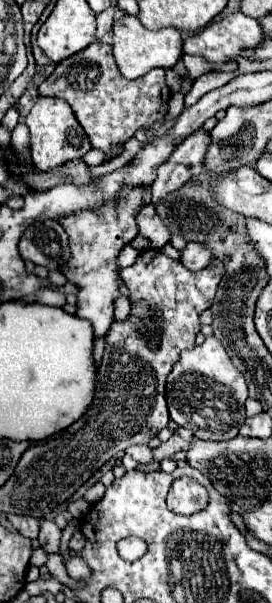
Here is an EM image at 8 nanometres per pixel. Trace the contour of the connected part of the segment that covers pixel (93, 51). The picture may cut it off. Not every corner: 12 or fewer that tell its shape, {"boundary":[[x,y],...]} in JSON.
{"boundary":[[113,46],[59,62],[39,96],[65,100],[91,148],[165,118],[163,68],[127,80]]}

